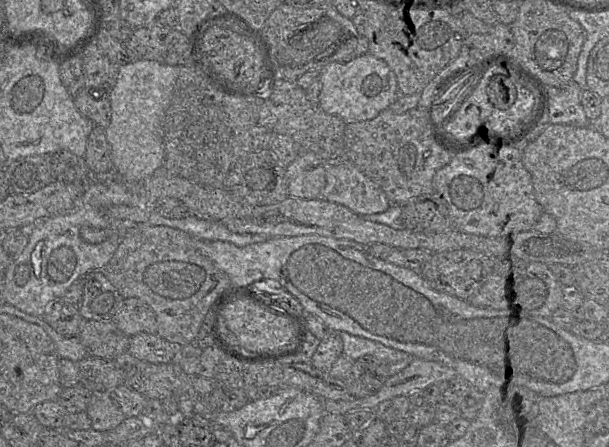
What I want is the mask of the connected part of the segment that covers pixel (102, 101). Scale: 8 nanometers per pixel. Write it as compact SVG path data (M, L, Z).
M84 87L74 96L77 110L90 119L95 126L106 129L111 120L111 105L108 91Z

